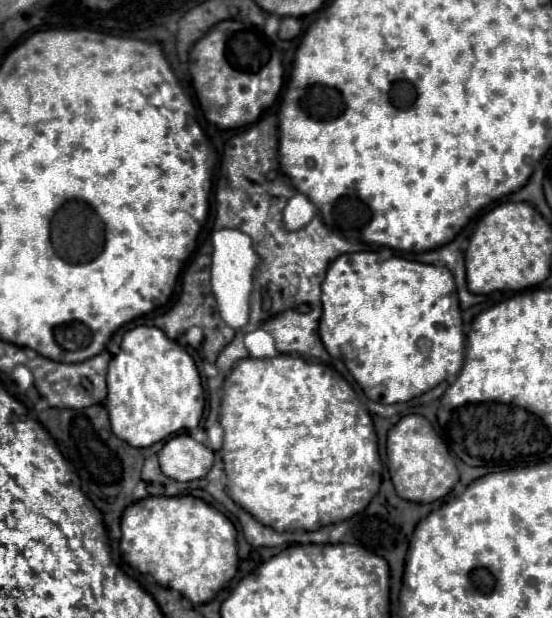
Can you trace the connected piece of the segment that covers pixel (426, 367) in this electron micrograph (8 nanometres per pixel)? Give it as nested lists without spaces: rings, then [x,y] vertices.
[[[374,251],[340,255],[330,263],[322,281],[320,339],[332,357],[344,361],[368,399],[378,403],[410,401],[462,369],[464,333],[454,277],[446,267],[400,257],[380,259]]]

